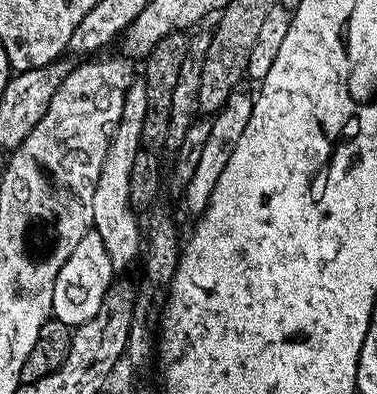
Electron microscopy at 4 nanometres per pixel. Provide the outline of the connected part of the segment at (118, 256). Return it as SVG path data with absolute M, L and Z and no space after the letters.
M120 127L111 137L111 146L107 149L105 163L101 167L101 175L97 175L97 187L93 191L93 229L101 235L101 243L105 243L105 251L109 251L112 270L127 269L136 261L141 253L141 221L138 221L136 210L129 199L129 171L133 168L133 159L141 148L138 128Z

